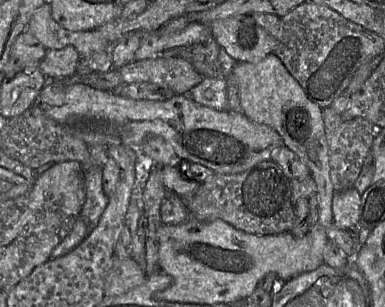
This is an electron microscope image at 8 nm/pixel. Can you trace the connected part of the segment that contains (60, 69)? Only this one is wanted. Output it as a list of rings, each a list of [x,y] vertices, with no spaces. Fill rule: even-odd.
[[[73,46],[57,50],[46,50],[39,62],[40,69],[47,80],[69,77],[76,72],[80,56]]]

